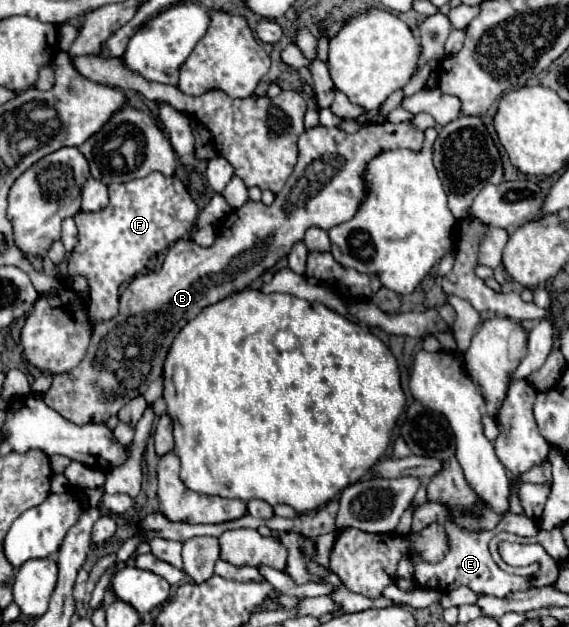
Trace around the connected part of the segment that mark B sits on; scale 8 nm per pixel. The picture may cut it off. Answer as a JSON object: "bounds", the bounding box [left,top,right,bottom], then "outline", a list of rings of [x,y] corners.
{"bounds":[43,122,423,426],"outline":[[[409,122],[401,124],[369,124],[361,126],[357,132],[349,134],[341,128],[325,128],[317,126],[311,130],[305,130],[299,138],[299,160],[289,176],[283,190],[275,196],[275,202],[271,206],[265,206],[263,202],[245,202],[241,208],[233,210],[225,218],[223,232],[217,236],[215,244],[211,248],[201,248],[193,240],[179,240],[175,242],[163,262],[163,268],[159,272],[149,272],[135,276],[133,282],[121,292],[119,298],[119,314],[105,322],[93,324],[91,342],[87,348],[85,358],[71,370],[57,374],[51,388],[43,394],[43,400],[49,408],[53,408],[57,414],[61,414],[65,420],[83,426],[83,424],[103,424],[111,416],[115,416],[129,400],[135,396],[141,396],[151,382],[155,382],[163,374],[163,362],[169,354],[169,348],[175,340],[175,336],[181,332],[185,322],[191,322],[203,308],[233,296],[235,292],[241,292],[249,288],[253,280],[257,280],[265,270],[273,268],[281,258],[285,258],[291,248],[303,240],[307,228],[317,226],[321,230],[331,230],[337,224],[343,224],[355,216],[361,202],[367,194],[367,180],[365,170],[367,164],[379,156],[385,150],[397,150],[397,148],[409,148],[413,152],[419,152],[423,146],[423,132],[417,128],[411,128]]]}

